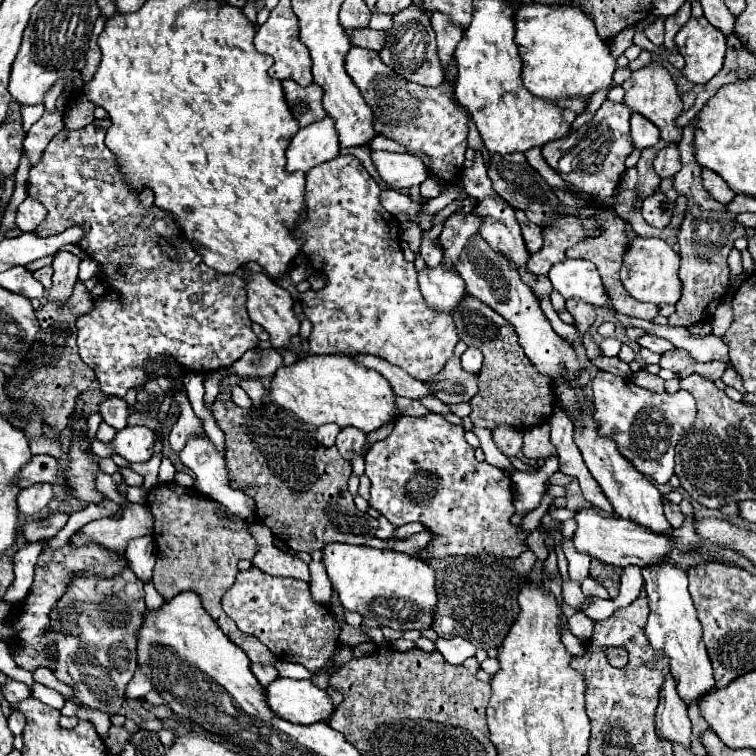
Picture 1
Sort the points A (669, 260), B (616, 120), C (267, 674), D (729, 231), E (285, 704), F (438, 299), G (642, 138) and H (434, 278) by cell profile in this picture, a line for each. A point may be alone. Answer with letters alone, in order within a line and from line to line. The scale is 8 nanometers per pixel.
A
B
C
D
E
F H
G

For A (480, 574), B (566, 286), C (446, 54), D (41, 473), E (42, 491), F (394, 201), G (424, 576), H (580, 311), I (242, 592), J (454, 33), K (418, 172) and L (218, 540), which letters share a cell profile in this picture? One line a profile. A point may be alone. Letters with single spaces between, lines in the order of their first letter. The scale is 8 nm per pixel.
A
B
C J
D
E
F
G
H
I
K
L

